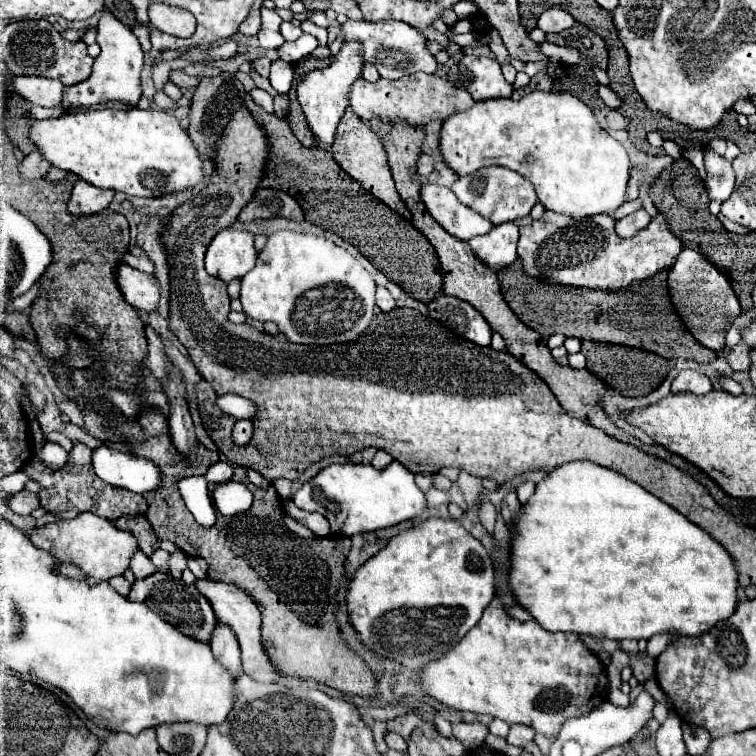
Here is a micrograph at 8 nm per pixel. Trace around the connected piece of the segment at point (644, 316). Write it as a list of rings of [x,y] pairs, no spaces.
[[[519,258],[497,274],[501,294],[509,308],[523,324],[539,332],[543,338],[563,334],[579,340],[633,346],[641,350],[651,350],[663,358],[685,358],[695,362],[713,362],[717,358],[713,350],[707,350],[697,344],[679,320],[667,294],[667,269],[643,280],[641,284],[621,288],[619,292],[573,288],[551,282],[539,284],[539,280],[523,272]]]

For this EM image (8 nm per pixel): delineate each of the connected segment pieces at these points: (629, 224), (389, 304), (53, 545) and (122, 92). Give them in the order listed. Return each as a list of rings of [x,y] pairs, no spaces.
[[[641,208],[641,210],[637,210],[637,212],[633,212],[633,214],[617,220],[615,232],[617,232],[619,238],[631,238],[631,236],[635,236],[639,230],[643,230],[643,228],[649,224],[649,220],[651,220],[651,216]]]
[[[377,286],[375,302],[377,302],[377,306],[379,306],[383,312],[389,312],[389,310],[393,310],[393,308],[397,306],[397,304],[395,304],[395,300],[391,298],[391,294],[387,292],[387,288],[381,288],[381,286]]]
[[[83,512],[73,520],[59,520],[43,528],[31,528],[27,530],[27,536],[37,548],[43,548],[53,556],[57,556],[59,560],[79,566],[87,574],[87,580],[91,580],[91,584],[109,580],[129,570],[131,556],[139,550],[135,536],[115,528],[113,522],[109,522],[107,518],[95,516],[93,512]]]
[[[103,10],[103,16],[97,26],[97,44],[101,46],[101,54],[95,58],[93,72],[87,80],[75,84],[75,86],[65,86],[63,88],[63,108],[87,108],[95,104],[103,104],[107,100],[119,100],[123,104],[137,106],[141,98],[141,68],[143,68],[143,50],[139,46],[139,40],[135,34],[121,24],[111,12]]]

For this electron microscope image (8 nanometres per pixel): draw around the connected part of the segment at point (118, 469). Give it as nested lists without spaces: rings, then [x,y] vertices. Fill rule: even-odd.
[[[99,446],[91,456],[91,464],[103,482],[127,488],[137,494],[157,490],[161,484],[159,468],[151,460],[133,454],[129,456],[109,446]]]

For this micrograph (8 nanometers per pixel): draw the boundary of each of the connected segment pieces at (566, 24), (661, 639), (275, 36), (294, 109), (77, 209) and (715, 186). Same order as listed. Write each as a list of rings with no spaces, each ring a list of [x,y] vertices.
[[[549,8],[545,10],[541,16],[539,16],[539,22],[537,22],[537,28],[541,28],[545,34],[549,32],[561,32],[561,30],[567,30],[575,24],[573,16],[563,12],[561,8]]]
[[[655,636],[649,644],[647,644],[647,654],[649,656],[659,656],[671,642],[675,642],[679,636]]]
[[[261,30],[257,36],[259,36],[259,44],[263,48],[279,48],[285,42],[281,32],[273,32],[273,30]]]
[[[289,92],[289,114],[287,114],[287,124],[289,128],[293,130],[293,134],[297,136],[297,140],[303,144],[303,146],[315,146],[315,138],[311,136],[311,130],[305,122],[305,116],[299,108],[299,102],[295,98],[295,92]]]
[[[77,180],[67,210],[73,216],[91,216],[95,212],[105,210],[113,200],[113,194],[115,194],[113,190],[103,190],[93,184],[87,184],[85,180]]]
[[[707,152],[705,154],[705,188],[711,200],[717,202],[725,202],[731,192],[733,192],[733,184],[735,184],[735,172],[731,168],[731,162],[727,162],[723,156],[715,154],[715,152]]]

